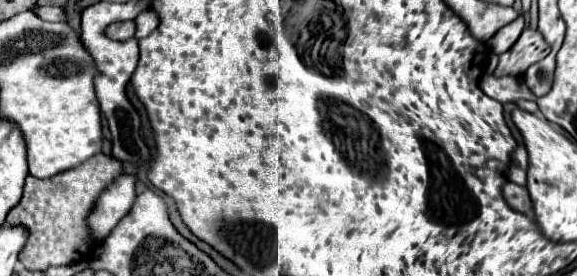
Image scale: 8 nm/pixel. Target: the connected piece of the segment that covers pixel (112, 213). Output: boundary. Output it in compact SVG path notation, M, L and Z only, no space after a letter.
M120 175L102 195L96 207L88 217L88 227L98 241L104 241L106 235L116 227L116 223L130 211L136 193L134 193L134 175Z

